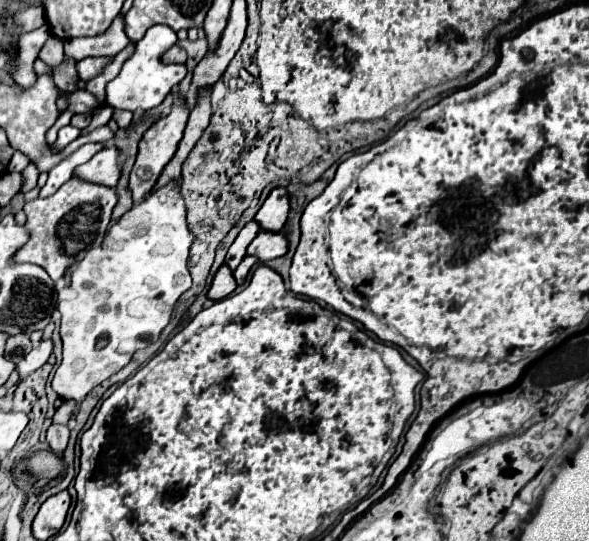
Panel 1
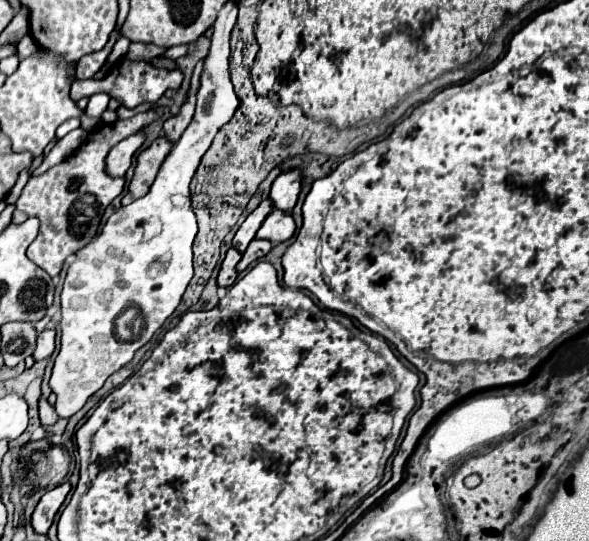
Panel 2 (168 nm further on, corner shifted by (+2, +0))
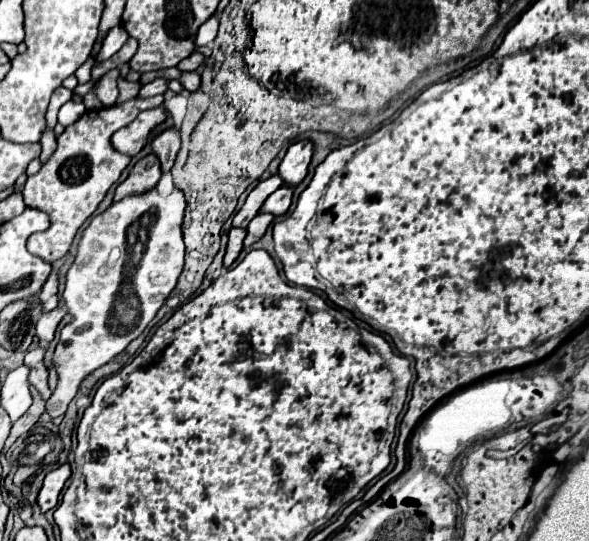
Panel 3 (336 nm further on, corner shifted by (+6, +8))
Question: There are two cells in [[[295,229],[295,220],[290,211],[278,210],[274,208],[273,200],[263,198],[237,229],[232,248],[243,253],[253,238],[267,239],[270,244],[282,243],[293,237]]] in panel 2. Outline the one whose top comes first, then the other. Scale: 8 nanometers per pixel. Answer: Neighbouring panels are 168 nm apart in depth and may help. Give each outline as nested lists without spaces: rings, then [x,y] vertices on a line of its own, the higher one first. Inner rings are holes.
[[[269,197],[263,198],[256,209],[248,215],[247,219],[243,221],[243,224],[237,229],[235,237],[233,237],[232,248],[237,249],[239,253],[245,252],[245,249],[249,246],[249,243],[256,238],[256,233],[261,227],[263,221],[271,211],[274,209],[273,200]]]
[[[274,208],[259,227],[256,239],[267,239],[270,244],[282,243],[293,237],[295,229],[295,220],[290,211]]]

